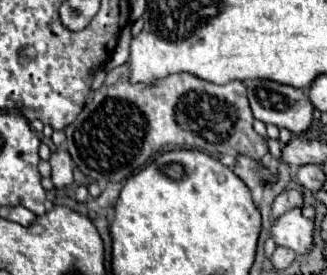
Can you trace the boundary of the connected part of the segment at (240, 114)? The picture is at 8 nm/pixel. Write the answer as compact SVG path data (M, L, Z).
M121 64L109 70L103 86L93 92L91 102L85 104L75 122L65 128L65 148L73 164L91 180L97 182L121 182L139 172L149 158L163 146L197 148L207 154L247 154L261 160L267 152L267 142L253 130L253 114L247 102L247 92L243 82L227 82L217 86L205 82L193 74L169 74L169 78L159 78L153 86L133 86L129 82L129 64Z

